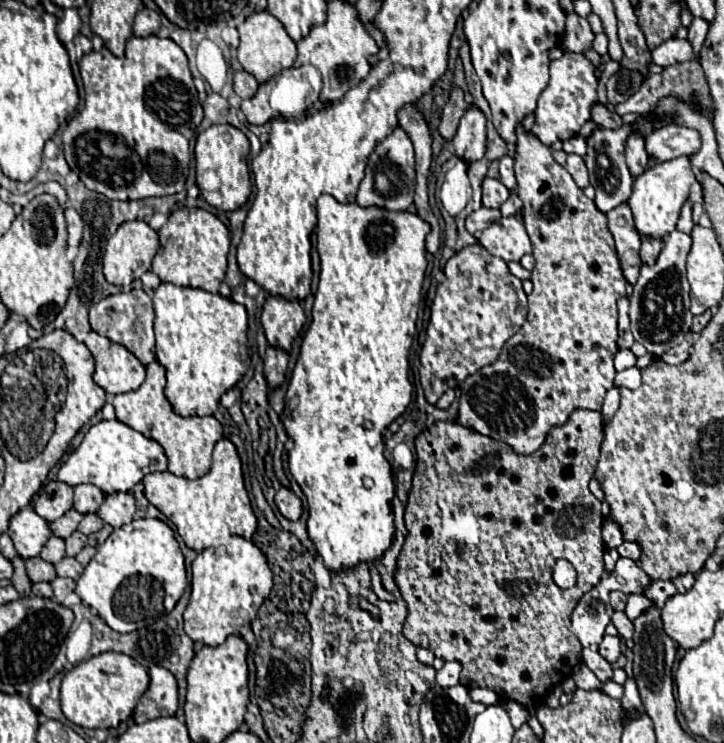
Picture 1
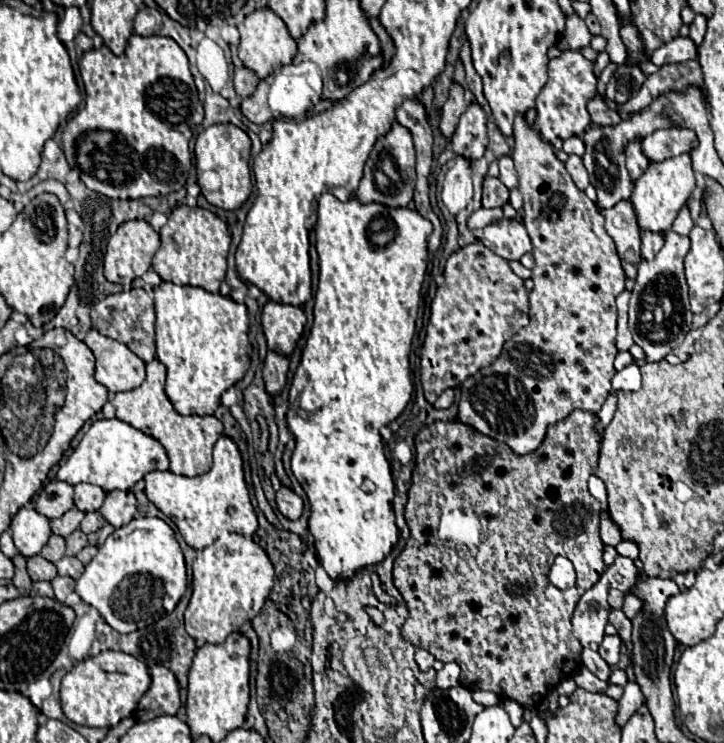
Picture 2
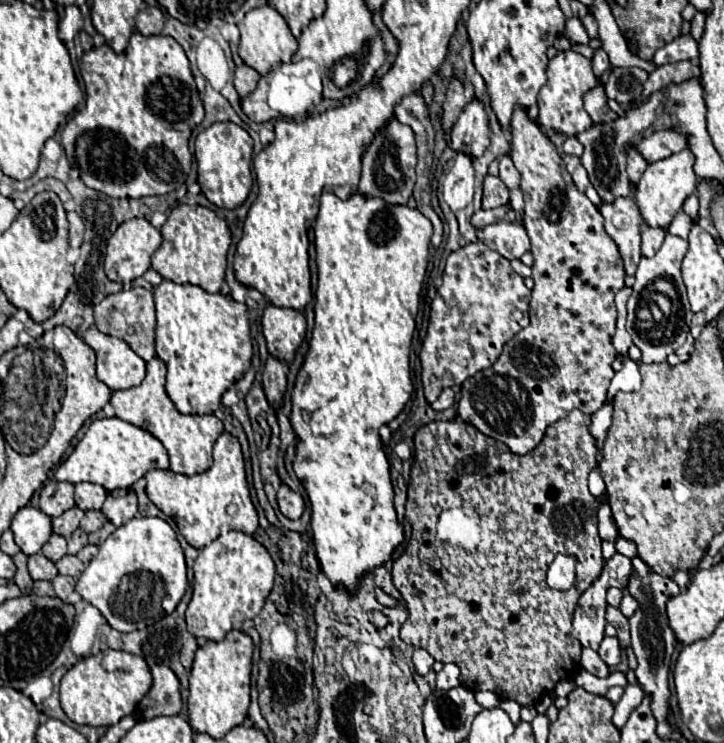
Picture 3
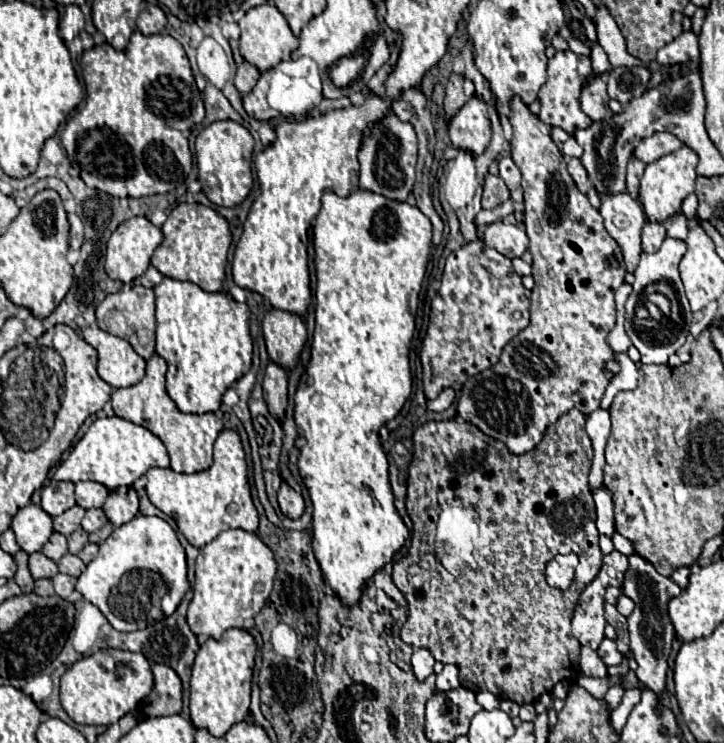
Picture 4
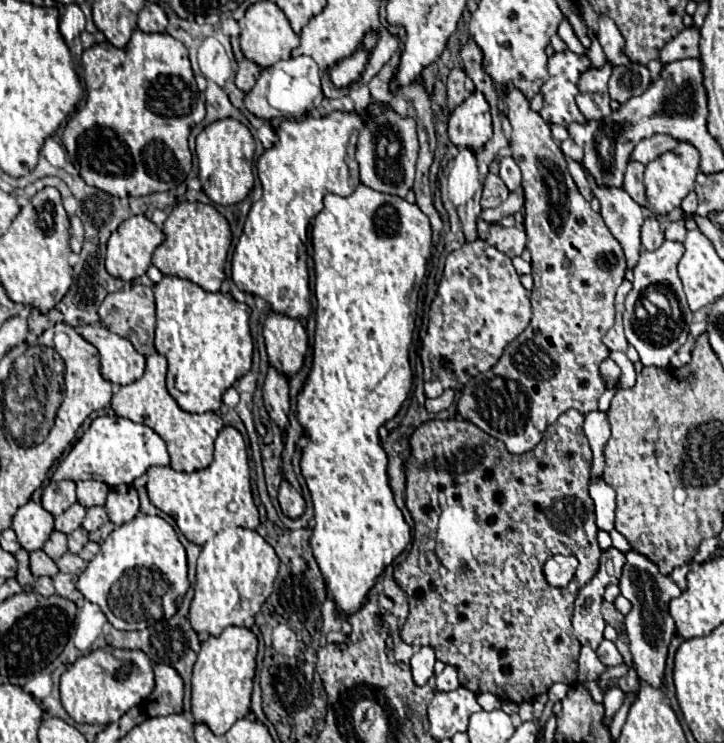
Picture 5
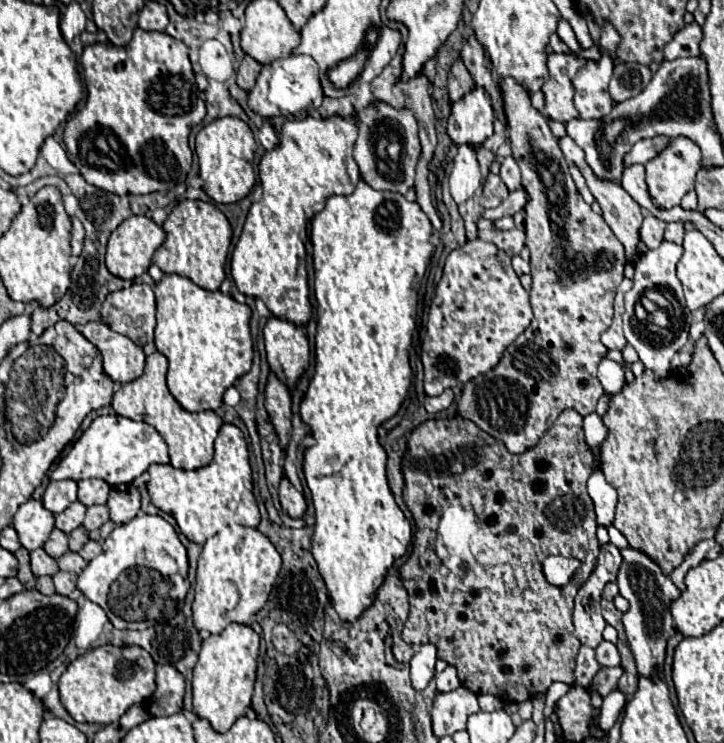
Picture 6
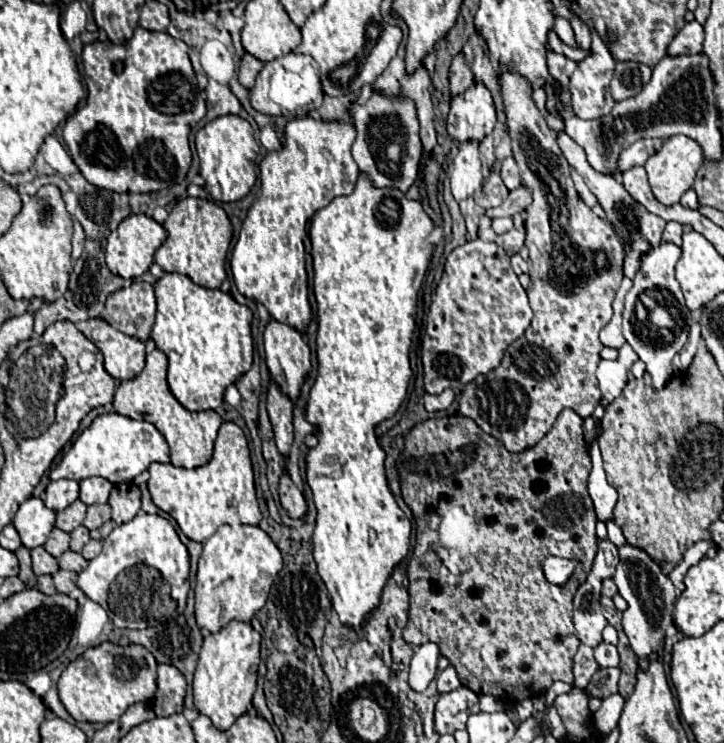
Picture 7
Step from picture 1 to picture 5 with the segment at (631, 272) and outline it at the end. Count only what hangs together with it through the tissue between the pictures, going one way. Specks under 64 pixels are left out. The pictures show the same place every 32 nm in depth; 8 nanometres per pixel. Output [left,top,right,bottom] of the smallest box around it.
[588,176,644,270]

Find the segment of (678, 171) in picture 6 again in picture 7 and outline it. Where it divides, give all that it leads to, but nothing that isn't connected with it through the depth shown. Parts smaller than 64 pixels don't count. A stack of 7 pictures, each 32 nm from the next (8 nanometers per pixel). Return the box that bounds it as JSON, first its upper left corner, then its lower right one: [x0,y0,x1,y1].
[644,136,702,206]

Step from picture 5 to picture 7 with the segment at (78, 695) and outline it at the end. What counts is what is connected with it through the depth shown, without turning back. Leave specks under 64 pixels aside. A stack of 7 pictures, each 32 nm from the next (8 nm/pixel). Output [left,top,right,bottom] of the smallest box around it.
[58,642,156,724]

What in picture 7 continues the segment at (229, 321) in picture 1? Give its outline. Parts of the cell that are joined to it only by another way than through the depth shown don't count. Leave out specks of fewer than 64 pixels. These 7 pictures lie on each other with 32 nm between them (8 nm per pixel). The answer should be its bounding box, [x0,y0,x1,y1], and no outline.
[152,274,252,412]

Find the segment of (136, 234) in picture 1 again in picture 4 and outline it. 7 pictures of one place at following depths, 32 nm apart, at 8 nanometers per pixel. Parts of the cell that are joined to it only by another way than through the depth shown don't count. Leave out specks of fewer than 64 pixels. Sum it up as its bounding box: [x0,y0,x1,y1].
[104,216,162,284]

